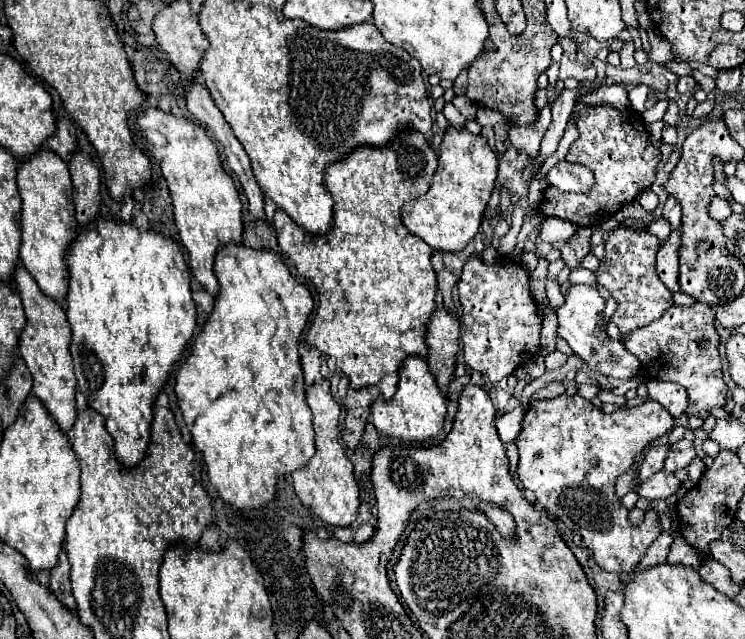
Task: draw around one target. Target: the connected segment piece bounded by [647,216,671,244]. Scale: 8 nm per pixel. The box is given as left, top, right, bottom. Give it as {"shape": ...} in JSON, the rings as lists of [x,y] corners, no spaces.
{"shape":[[[660,216],[658,220],[651,222],[647,226],[647,229],[660,240],[661,244],[668,239],[668,236],[671,233],[670,224],[663,216]]]}

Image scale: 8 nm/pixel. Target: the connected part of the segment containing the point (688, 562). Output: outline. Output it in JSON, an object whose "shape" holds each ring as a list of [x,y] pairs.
{"shape":[[[676,538],[672,542],[670,552],[668,552],[668,564],[682,564],[682,566],[698,570],[700,568],[700,558],[690,544],[682,544],[682,538]]]}

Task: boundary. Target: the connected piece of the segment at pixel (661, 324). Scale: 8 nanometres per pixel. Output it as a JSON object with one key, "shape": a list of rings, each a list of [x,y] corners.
{"shape":[[[706,304],[672,306],[664,316],[644,328],[636,328],[624,338],[628,352],[640,358],[642,370],[650,378],[676,382],[688,392],[686,414],[706,418],[710,408],[724,406],[728,386],[722,380],[720,356],[718,356],[718,332],[714,326],[714,314]]]}

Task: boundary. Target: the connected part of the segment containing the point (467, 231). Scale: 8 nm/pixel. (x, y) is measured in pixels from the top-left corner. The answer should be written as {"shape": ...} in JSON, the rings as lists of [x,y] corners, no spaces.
{"shape":[[[450,126],[442,138],[438,154],[438,170],[430,182],[430,188],[424,196],[410,200],[402,208],[404,226],[420,236],[430,248],[442,252],[464,250],[466,244],[476,236],[482,214],[488,206],[490,192],[494,188],[498,170],[498,156],[488,146],[484,136],[472,132],[456,130]]]}

